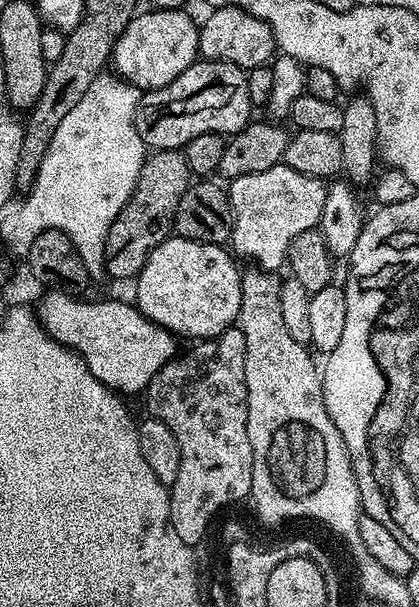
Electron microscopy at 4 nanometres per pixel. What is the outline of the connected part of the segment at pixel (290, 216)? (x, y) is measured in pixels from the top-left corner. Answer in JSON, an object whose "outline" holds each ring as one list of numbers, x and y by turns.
{"outline":[[281,162,262,173,238,177,227,185,226,191,232,207,231,251,237,257,245,256,255,267,280,270,285,267,285,256,294,238,319,225,328,184,298,174,298,170]]}

